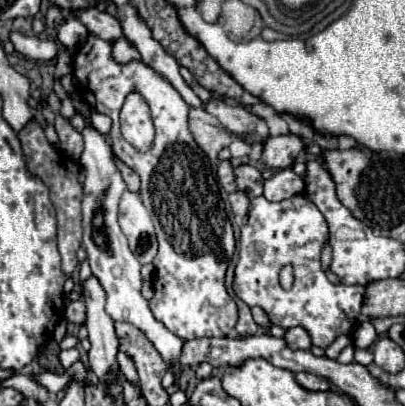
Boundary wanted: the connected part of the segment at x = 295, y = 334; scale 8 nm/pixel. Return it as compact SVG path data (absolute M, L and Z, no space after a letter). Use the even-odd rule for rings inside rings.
M291 327L285 333L285 341L291 349L309 349L311 347L311 337L303 327Z

